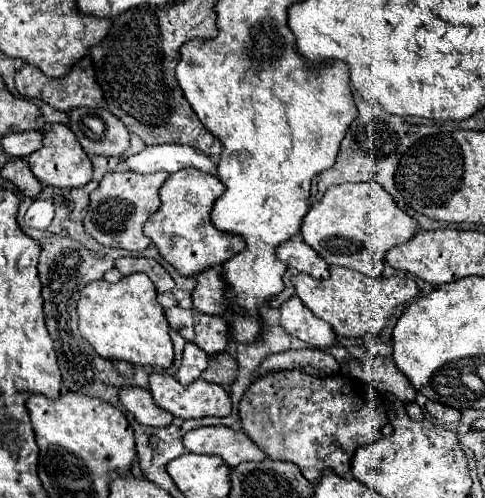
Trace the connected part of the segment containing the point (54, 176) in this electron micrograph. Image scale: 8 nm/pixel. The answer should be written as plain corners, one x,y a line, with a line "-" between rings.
53,124
45,130
45,142
41,150
33,152
29,158
31,172
37,176
37,180
43,186
59,186
59,188
73,188
73,186
85,186
93,176
93,166
81,144
77,142
75,134
69,130
69,126

